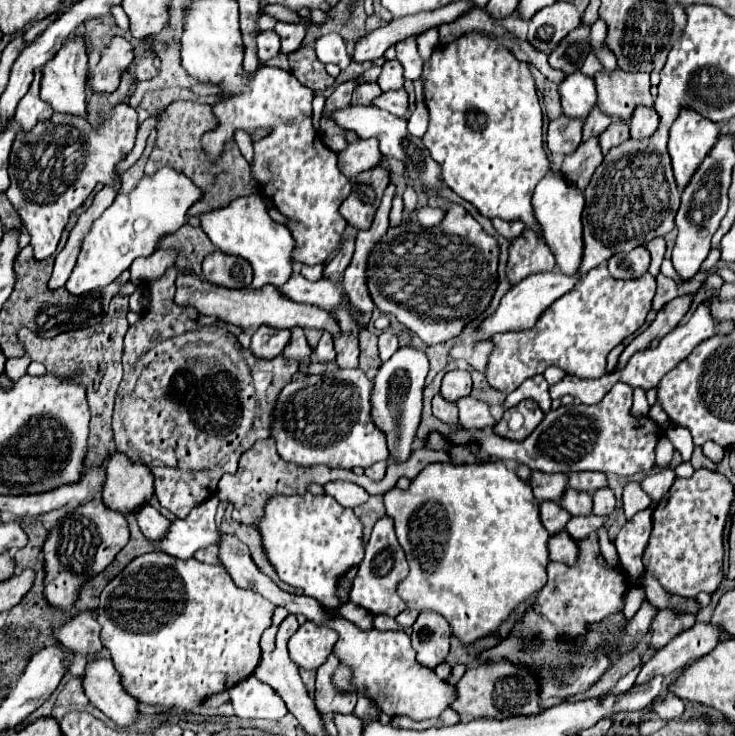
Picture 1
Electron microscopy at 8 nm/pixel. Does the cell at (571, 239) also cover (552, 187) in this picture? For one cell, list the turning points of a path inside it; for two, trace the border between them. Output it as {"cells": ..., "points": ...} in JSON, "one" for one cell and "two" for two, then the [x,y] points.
{"cells":"one","points":[[567,213]]}

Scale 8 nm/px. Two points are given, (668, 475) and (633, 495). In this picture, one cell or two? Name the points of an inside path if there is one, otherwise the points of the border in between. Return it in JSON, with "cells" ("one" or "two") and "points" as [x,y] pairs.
{"cells":"two","points":[[640,483],[641,488],[652,498],[652,507]]}

